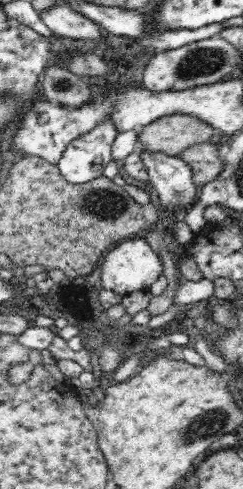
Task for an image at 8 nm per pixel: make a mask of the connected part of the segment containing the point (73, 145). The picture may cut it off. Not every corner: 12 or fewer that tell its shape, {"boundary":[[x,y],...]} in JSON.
{"boundary":[[103,118],[58,163],[75,184],[103,176],[118,134]]}

